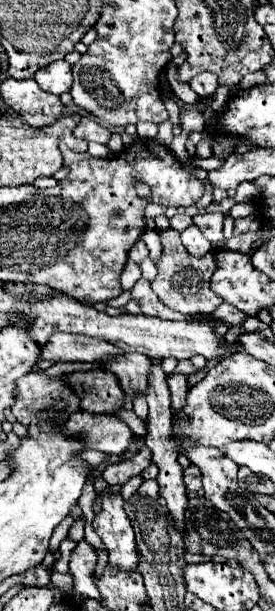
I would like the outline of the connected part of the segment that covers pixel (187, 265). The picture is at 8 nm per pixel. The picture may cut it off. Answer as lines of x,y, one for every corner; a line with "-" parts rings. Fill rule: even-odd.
165,230
161,232
161,242
163,242
163,254
157,262
157,278
151,280
151,290
155,290
155,294
159,296
159,300
169,306
171,310
177,310
185,316
191,316
195,312
203,312
207,314
209,310
215,310
221,304
221,298
217,298
211,288
209,288
209,280
211,274
215,272
215,254
207,254
203,260
201,258
193,258
185,246
181,244
179,232
175,230

